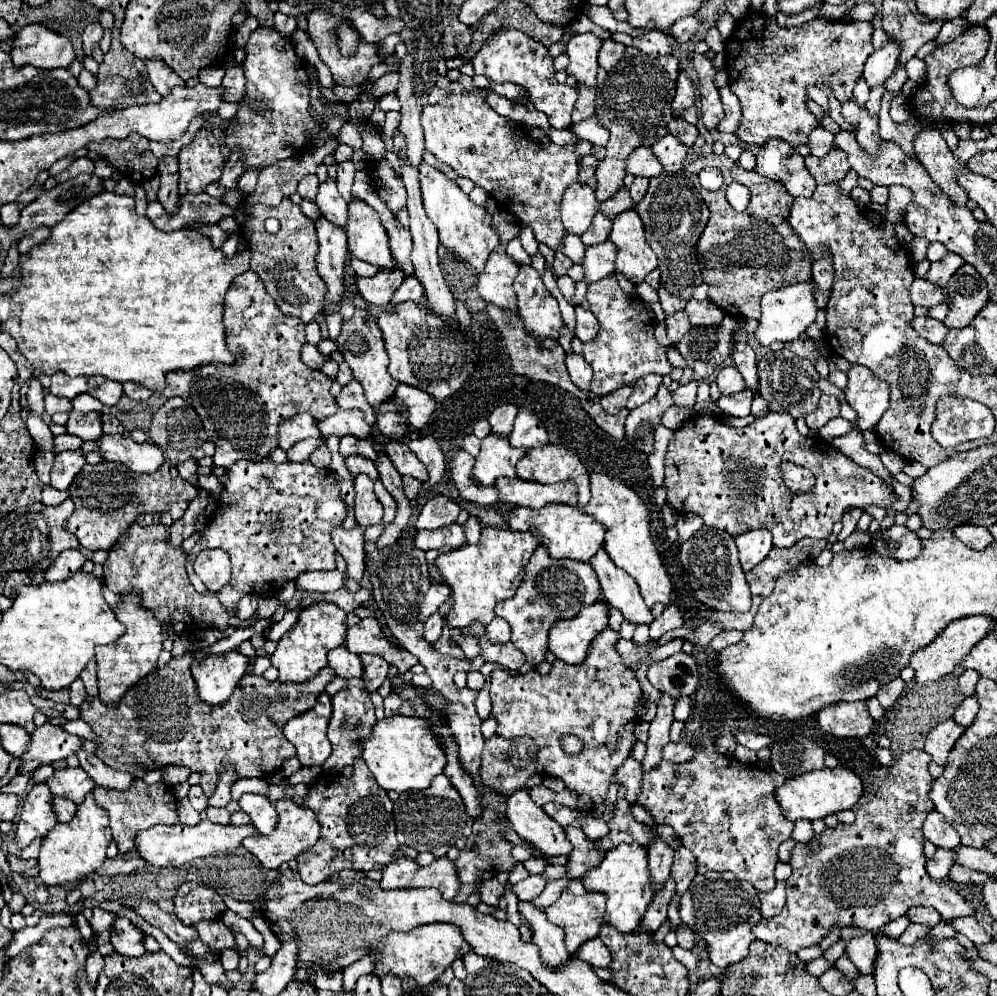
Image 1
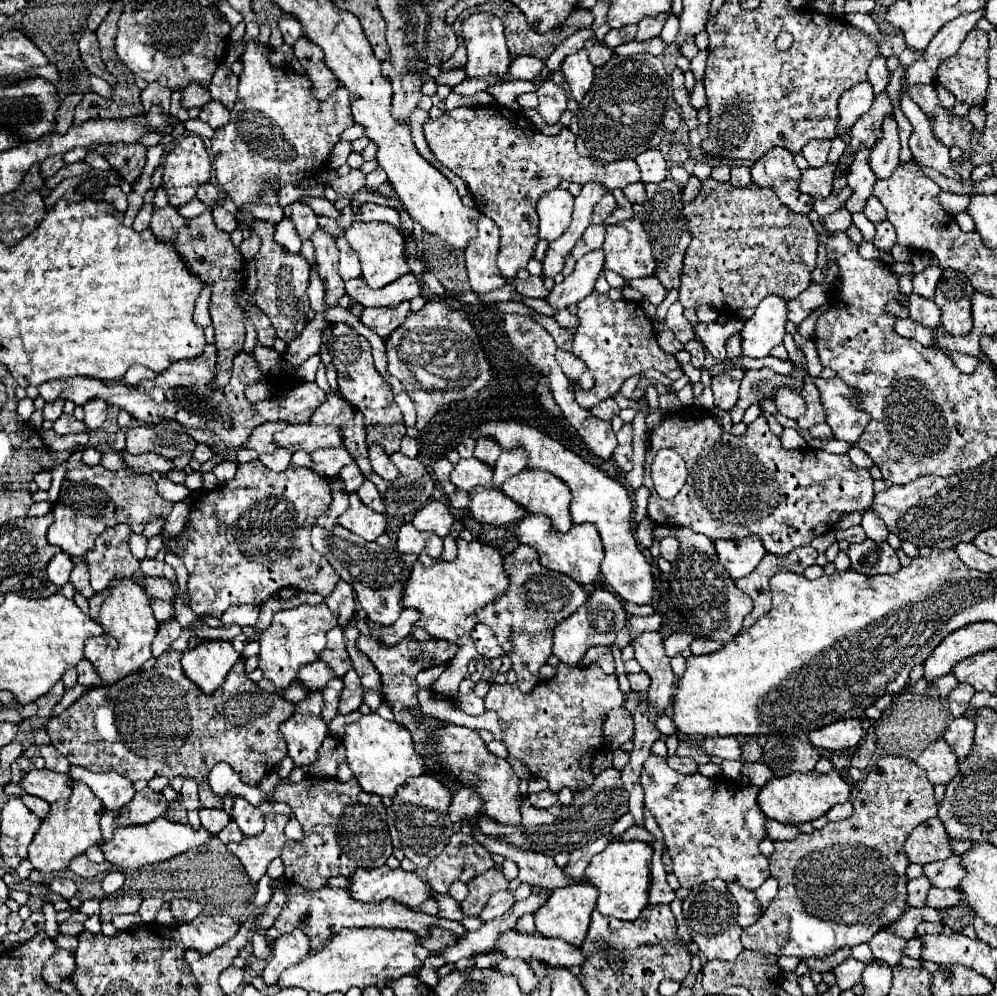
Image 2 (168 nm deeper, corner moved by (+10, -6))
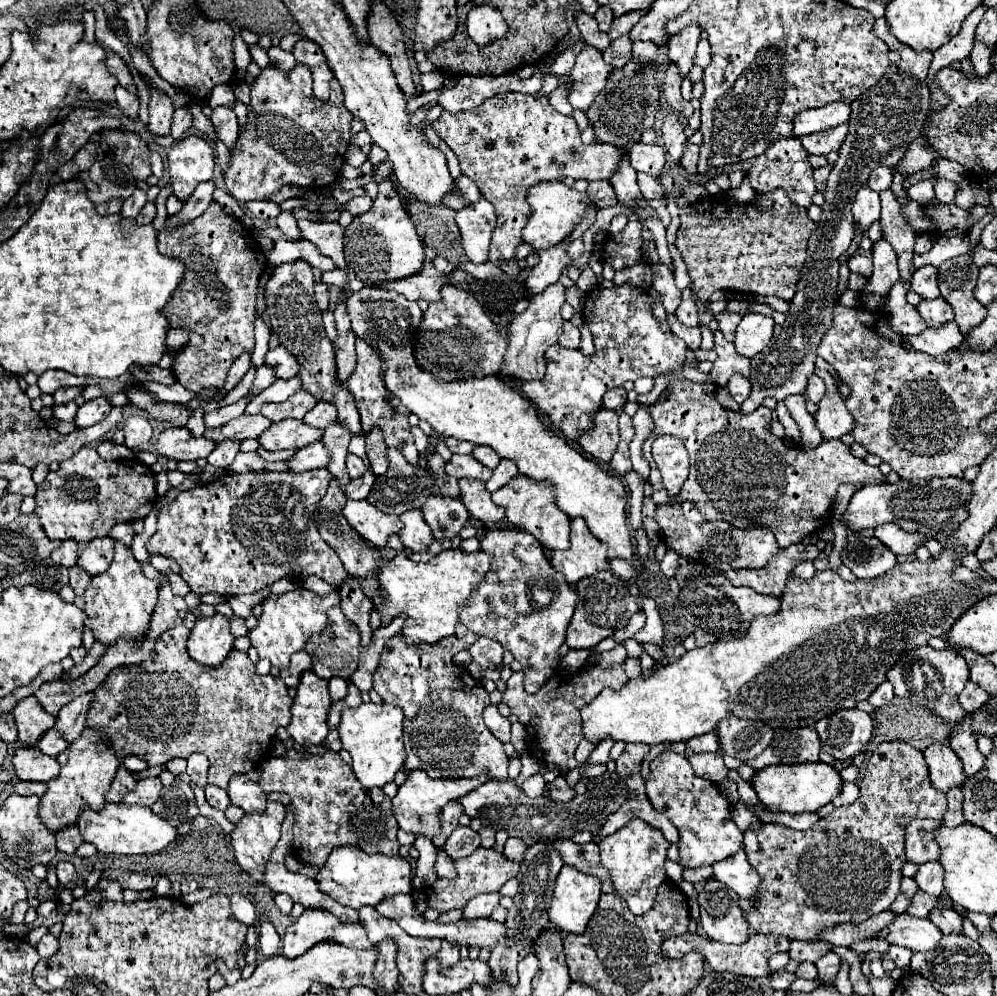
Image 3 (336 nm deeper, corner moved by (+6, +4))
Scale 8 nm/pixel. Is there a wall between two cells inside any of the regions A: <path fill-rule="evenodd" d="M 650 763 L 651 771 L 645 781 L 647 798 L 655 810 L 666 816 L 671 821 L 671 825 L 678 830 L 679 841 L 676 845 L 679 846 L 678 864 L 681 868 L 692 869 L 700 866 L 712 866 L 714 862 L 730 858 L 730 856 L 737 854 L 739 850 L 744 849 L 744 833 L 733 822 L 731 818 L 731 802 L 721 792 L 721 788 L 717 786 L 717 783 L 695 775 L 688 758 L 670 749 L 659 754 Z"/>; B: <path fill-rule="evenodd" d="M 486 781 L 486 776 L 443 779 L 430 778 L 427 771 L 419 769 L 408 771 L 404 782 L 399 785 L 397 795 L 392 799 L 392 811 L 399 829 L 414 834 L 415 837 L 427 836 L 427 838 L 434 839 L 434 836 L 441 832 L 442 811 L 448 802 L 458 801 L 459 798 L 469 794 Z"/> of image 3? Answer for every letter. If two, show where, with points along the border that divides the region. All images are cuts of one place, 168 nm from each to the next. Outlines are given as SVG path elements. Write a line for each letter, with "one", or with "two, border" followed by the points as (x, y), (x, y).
A: one
B: one

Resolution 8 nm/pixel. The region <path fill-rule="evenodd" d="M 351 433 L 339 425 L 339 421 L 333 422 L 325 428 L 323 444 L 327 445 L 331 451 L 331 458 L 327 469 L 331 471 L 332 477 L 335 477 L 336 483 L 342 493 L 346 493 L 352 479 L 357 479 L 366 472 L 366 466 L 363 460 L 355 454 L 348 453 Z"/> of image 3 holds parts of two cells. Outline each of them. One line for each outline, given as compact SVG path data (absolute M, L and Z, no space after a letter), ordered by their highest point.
M339 421L333 422L325 428L323 444L327 445L331 451L331 458L327 465L327 469L331 471L332 477L335 477L336 483L342 493L346 493L352 478L349 477L346 456L348 453L349 441L351 441L351 433L347 429L339 425Z
M347 453L346 465L349 477L352 479L360 478L366 472L366 466L363 464L363 460L359 456L355 456L355 454Z

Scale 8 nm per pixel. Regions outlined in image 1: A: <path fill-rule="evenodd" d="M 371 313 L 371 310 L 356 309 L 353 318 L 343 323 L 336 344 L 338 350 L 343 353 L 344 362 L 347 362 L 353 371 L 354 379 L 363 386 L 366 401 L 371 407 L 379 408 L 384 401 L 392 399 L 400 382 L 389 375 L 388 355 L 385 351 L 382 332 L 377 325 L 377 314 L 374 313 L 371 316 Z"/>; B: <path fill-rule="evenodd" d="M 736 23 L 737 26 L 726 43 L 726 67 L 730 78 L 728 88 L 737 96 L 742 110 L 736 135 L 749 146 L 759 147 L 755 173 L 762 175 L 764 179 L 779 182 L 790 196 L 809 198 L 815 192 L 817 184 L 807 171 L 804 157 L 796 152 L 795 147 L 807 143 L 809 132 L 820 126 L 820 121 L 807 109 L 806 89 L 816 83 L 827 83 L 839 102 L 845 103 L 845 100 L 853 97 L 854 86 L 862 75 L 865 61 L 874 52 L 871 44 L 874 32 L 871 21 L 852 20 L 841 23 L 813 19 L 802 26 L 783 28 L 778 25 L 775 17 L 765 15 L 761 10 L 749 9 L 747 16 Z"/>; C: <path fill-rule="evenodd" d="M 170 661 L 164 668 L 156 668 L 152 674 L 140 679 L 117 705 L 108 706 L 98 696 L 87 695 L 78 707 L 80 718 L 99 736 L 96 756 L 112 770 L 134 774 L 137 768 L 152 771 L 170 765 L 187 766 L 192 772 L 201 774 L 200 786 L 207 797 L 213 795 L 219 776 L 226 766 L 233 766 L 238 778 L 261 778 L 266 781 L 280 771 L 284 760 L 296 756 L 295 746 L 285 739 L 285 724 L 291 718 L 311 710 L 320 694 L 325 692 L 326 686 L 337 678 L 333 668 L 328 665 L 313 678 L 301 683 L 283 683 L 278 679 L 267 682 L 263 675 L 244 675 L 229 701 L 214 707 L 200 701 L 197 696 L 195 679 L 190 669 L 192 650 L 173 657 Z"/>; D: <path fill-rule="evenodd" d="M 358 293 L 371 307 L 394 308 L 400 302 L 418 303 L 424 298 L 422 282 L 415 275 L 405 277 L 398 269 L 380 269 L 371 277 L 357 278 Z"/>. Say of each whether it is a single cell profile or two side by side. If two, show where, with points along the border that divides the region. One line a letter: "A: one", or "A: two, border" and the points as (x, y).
A: one
B: two, border (759, 147), (770, 137), (780, 138), (794, 147)
C: one
D: two, border (405, 277), (392, 293), (389, 305)

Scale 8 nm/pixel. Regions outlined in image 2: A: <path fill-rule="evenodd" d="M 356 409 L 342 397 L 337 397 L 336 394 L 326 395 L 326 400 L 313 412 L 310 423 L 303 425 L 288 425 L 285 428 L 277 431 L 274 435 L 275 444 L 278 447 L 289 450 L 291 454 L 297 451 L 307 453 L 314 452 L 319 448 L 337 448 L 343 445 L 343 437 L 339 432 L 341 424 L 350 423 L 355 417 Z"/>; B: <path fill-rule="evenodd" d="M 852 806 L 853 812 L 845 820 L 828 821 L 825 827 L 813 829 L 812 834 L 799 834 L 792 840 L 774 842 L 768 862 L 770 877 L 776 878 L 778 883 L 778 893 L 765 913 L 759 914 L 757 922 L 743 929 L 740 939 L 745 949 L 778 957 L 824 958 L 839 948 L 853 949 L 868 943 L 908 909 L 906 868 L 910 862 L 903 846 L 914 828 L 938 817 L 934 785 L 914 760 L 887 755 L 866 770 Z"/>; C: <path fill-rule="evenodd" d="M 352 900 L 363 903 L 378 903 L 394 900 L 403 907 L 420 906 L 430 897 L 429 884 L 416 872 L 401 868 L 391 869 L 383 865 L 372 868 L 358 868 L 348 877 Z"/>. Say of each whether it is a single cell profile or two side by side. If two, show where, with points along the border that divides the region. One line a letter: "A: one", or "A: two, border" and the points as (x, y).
A: two, border (309, 423), (333, 424), (338, 427)
B: one
C: one

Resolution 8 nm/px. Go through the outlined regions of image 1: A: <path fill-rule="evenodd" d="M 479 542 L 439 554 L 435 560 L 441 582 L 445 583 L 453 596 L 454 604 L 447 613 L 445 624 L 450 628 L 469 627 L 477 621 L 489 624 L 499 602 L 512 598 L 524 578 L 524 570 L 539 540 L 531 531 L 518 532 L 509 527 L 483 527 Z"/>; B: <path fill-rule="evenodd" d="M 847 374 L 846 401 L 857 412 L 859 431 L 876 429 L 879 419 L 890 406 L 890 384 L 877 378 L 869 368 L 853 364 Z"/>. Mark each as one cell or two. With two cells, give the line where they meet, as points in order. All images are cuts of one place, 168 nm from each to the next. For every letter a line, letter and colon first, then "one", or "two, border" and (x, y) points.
A: one
B: one

